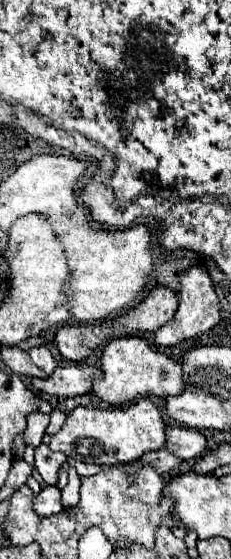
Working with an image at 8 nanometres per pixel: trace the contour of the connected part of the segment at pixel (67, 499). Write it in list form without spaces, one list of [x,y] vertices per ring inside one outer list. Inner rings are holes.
[[[69,466],[67,474],[69,474],[69,482],[61,490],[63,492],[63,506],[65,508],[69,508],[71,504],[75,506],[79,502],[79,488],[81,488],[81,478],[79,478],[79,474],[77,474],[77,470],[73,466]]]

